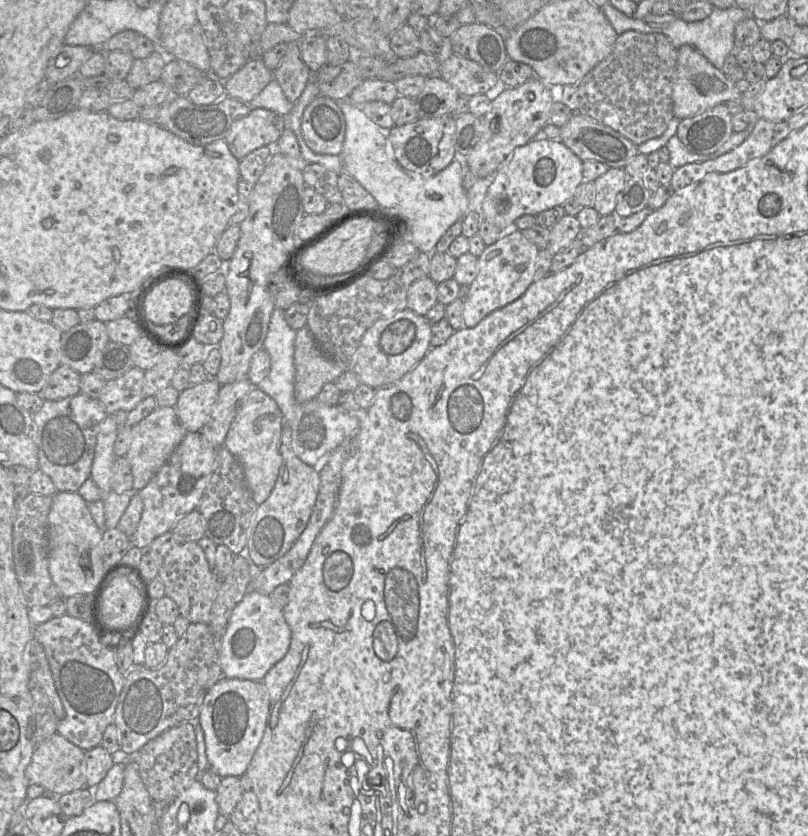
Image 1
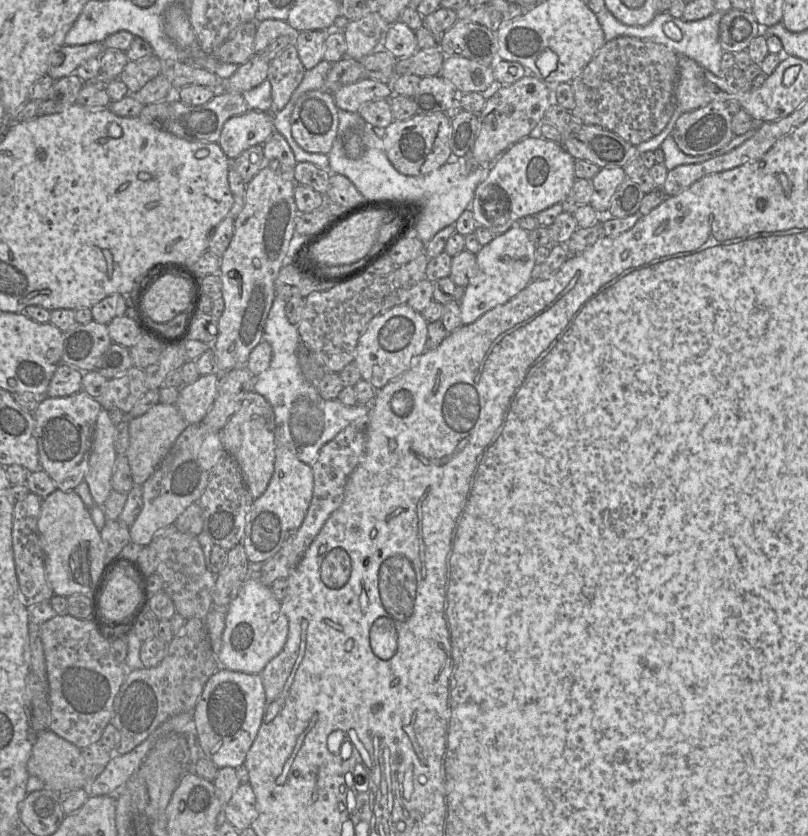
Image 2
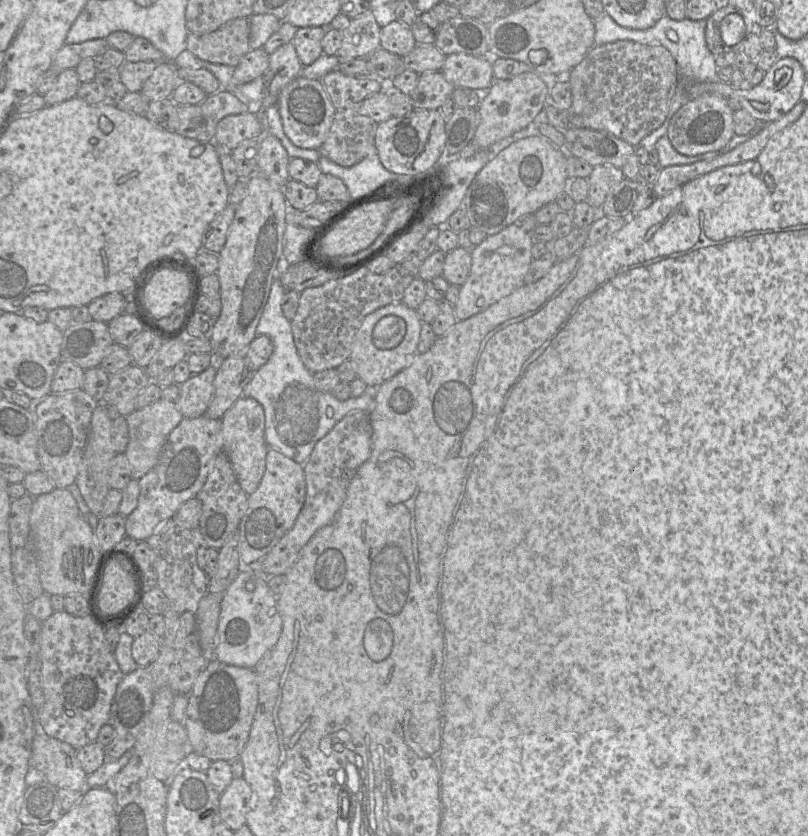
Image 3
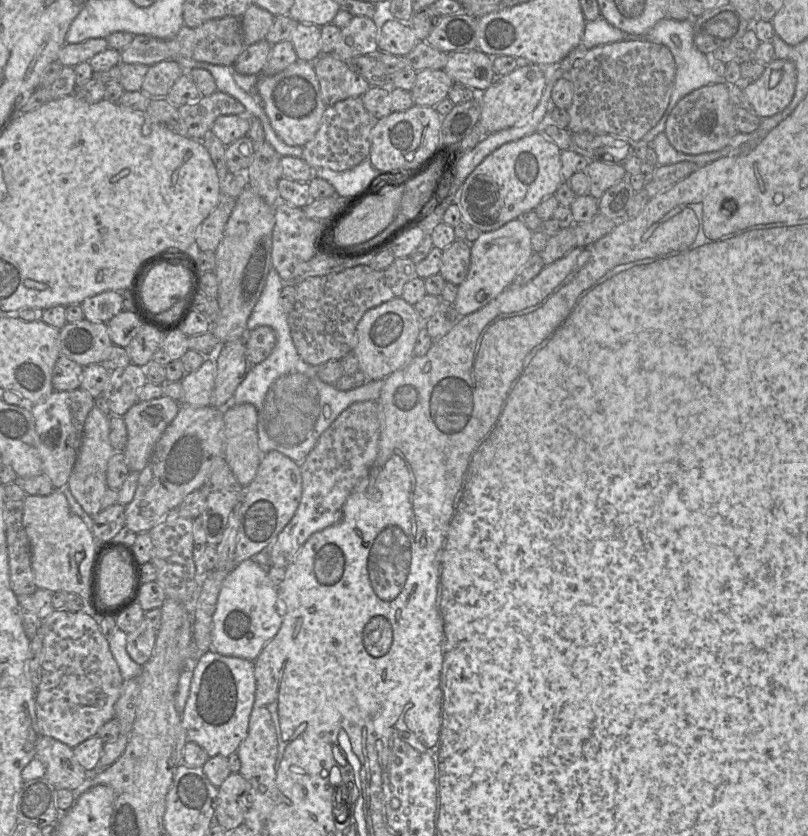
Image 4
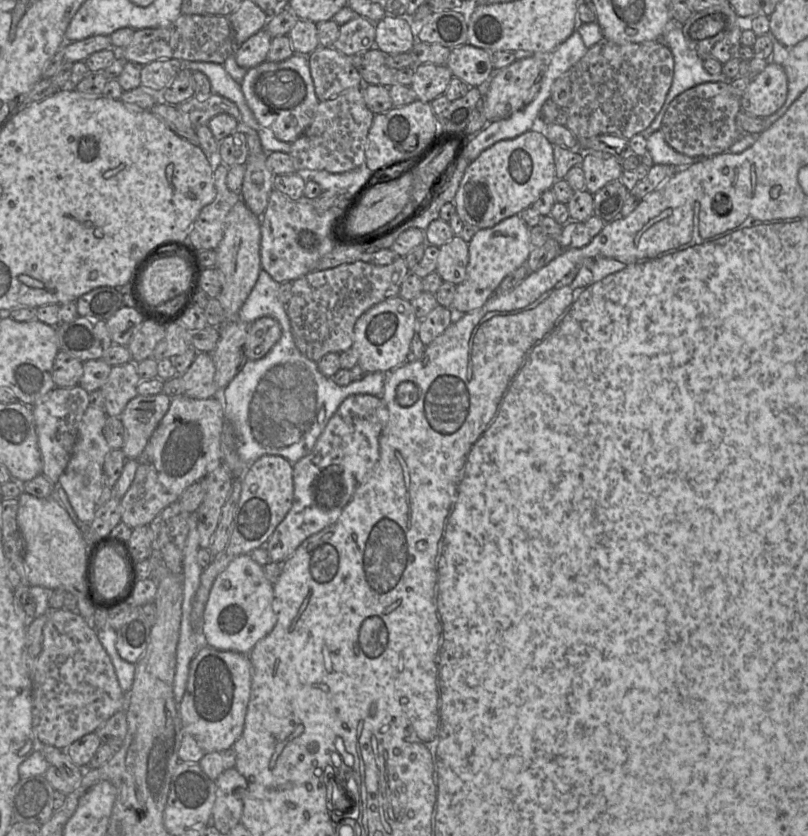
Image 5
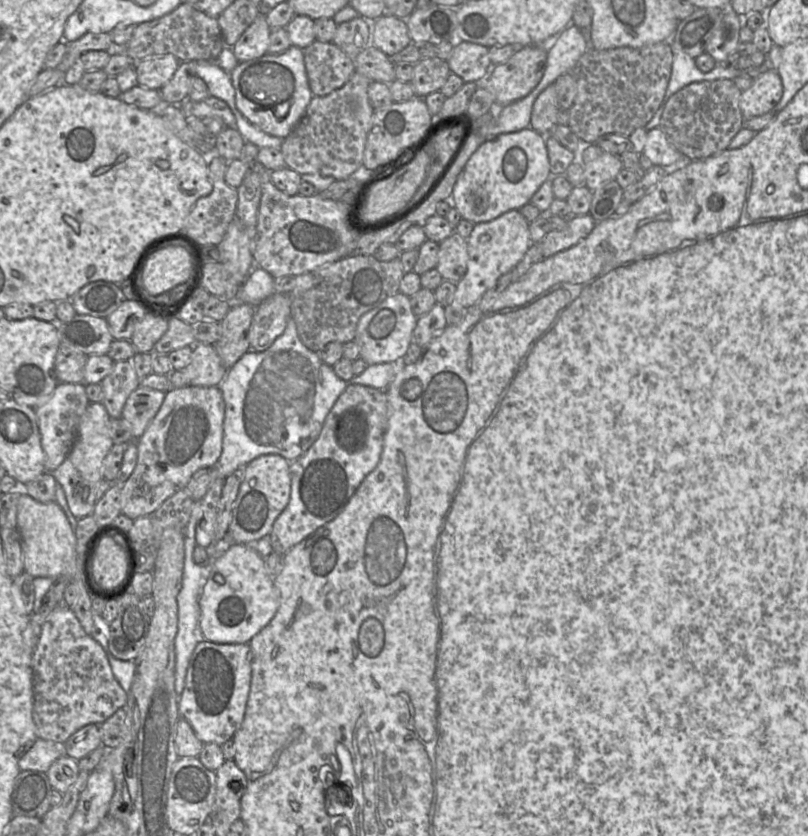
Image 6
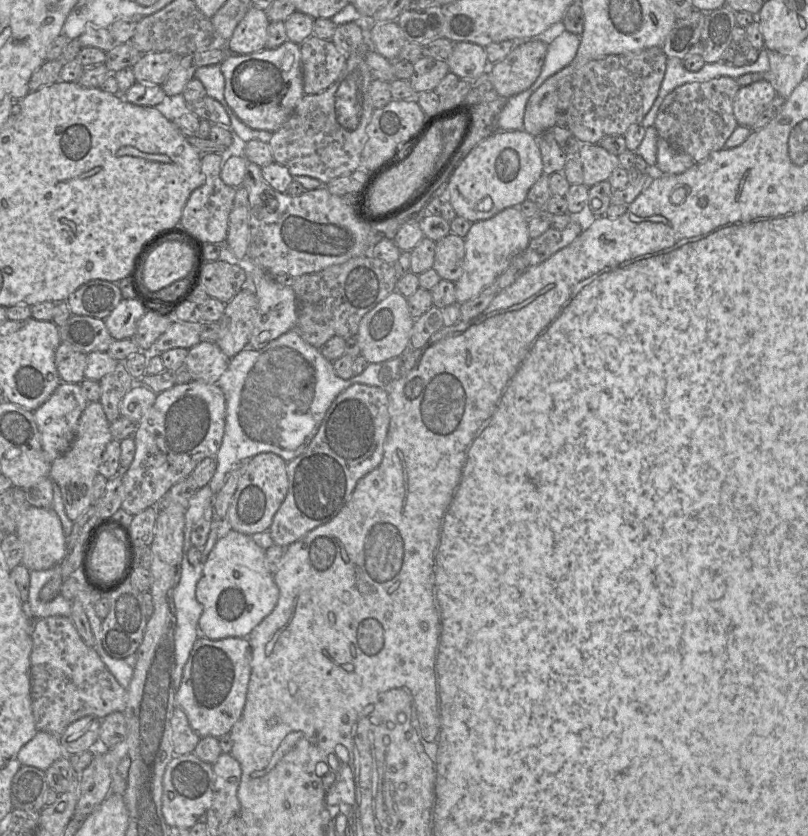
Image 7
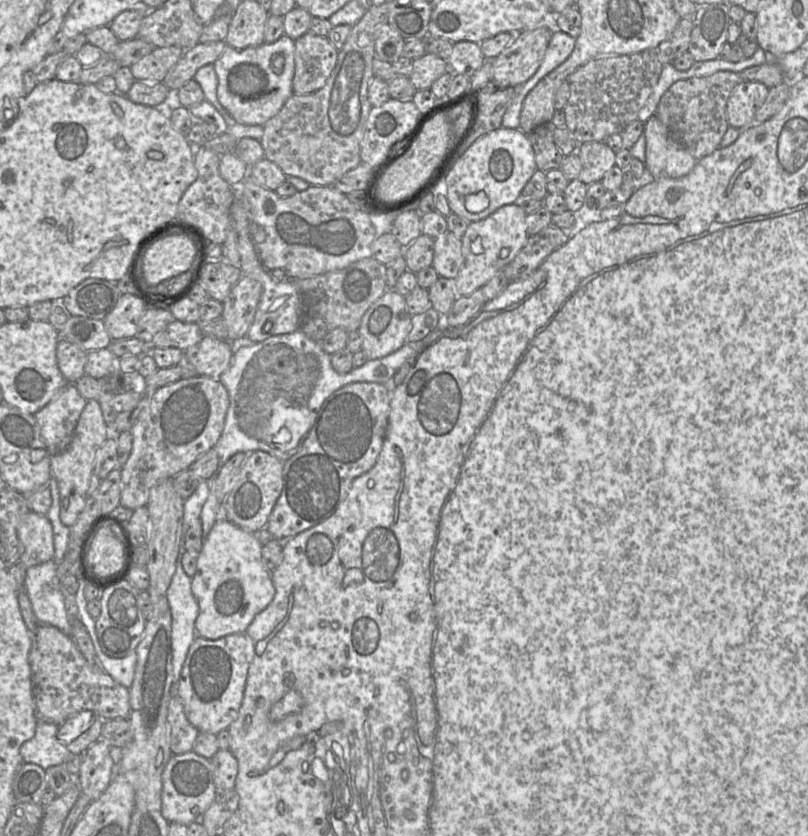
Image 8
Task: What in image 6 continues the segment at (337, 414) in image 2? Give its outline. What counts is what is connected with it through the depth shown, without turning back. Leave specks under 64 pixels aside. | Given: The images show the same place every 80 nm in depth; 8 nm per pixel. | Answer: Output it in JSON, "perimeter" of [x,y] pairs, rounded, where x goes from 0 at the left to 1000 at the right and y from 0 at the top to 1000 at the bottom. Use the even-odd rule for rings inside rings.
{"perimeter":[[[314,319],[303,337],[297,342],[295,350],[292,352],[292,360],[286,362],[306,362],[313,365],[314,367],[319,366],[324,360],[340,350],[340,337],[339,333],[328,323]],[[358,380],[353,396],[328,420],[303,422],[285,441],[271,462],[277,481],[275,541],[266,557],[282,571],[293,561],[324,544],[347,544],[365,551],[375,545],[397,518],[402,501],[412,484],[432,459],[443,459],[476,467],[493,444],[496,434],[472,434],[457,437],[444,450],[432,457],[416,450],[412,440],[402,435],[395,423],[381,417],[371,407],[363,380]]]}

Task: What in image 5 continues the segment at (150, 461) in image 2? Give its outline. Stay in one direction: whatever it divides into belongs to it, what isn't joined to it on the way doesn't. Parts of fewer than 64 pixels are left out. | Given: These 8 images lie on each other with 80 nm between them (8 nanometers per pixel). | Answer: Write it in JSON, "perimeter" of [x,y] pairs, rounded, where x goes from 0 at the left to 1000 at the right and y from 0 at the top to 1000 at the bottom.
{"perimeter":[[[203,469],[192,472],[168,472],[147,500],[155,511],[151,538],[158,549],[171,549],[189,517],[207,494],[212,475]]]}

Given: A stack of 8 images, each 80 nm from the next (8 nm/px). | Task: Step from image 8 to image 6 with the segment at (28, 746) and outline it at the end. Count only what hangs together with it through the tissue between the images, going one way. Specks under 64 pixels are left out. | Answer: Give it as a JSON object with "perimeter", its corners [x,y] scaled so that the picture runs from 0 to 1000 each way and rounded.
{"perimeter":[[[46,883],[22,910],[25,922],[40,921],[57,925],[63,914],[78,902],[78,890]]]}

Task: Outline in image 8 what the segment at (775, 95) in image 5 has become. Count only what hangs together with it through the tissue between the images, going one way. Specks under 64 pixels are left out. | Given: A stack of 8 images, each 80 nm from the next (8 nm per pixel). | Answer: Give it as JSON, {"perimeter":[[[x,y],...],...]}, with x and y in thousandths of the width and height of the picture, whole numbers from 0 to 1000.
{"perimeter":[[[917,97],[906,109],[899,127],[902,151],[922,154],[933,148],[937,132],[947,122],[952,105],[934,97]]]}

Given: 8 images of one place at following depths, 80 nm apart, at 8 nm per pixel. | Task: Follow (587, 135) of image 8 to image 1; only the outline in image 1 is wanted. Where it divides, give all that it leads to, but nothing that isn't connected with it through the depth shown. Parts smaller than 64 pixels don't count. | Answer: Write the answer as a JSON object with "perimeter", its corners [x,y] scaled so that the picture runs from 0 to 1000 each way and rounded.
{"perimeter":[[[775,37],[765,42],[755,65],[712,102],[715,115],[714,135],[760,154],[788,175],[818,163],[834,140],[832,106],[837,72],[838,59],[821,41]]]}

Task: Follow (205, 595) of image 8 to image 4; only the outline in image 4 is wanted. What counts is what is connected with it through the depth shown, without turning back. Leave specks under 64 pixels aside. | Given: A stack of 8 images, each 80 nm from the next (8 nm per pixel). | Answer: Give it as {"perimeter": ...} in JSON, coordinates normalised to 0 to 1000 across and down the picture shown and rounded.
{"perimeter":[[[311,669],[296,673],[277,693],[264,737],[262,774],[277,785],[290,785],[316,791],[325,775],[342,761],[350,743],[347,714],[335,699],[330,682]]]}

